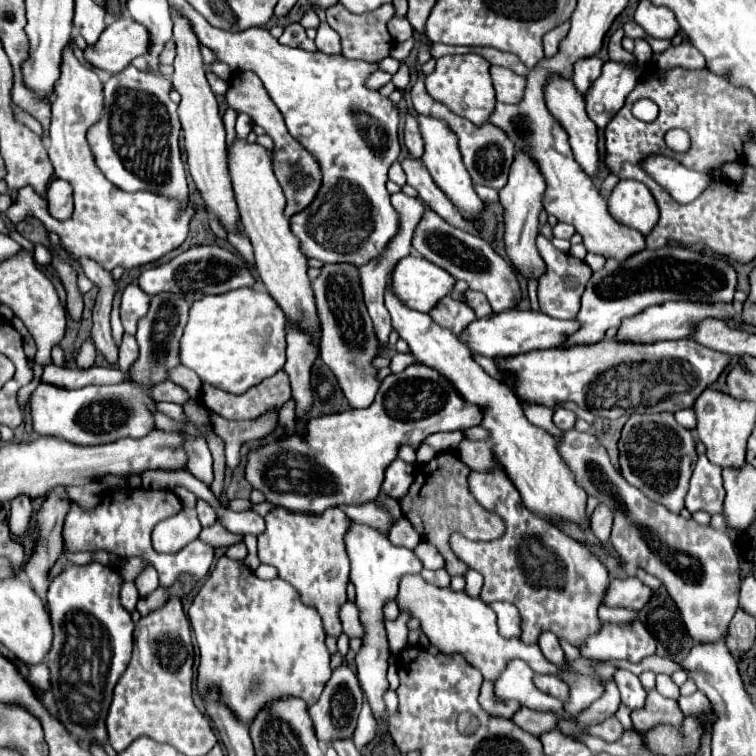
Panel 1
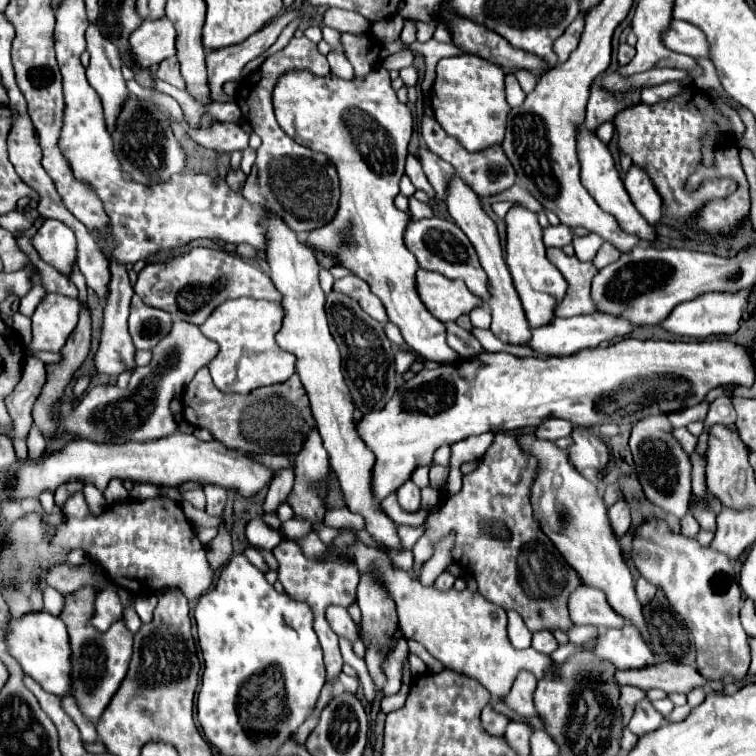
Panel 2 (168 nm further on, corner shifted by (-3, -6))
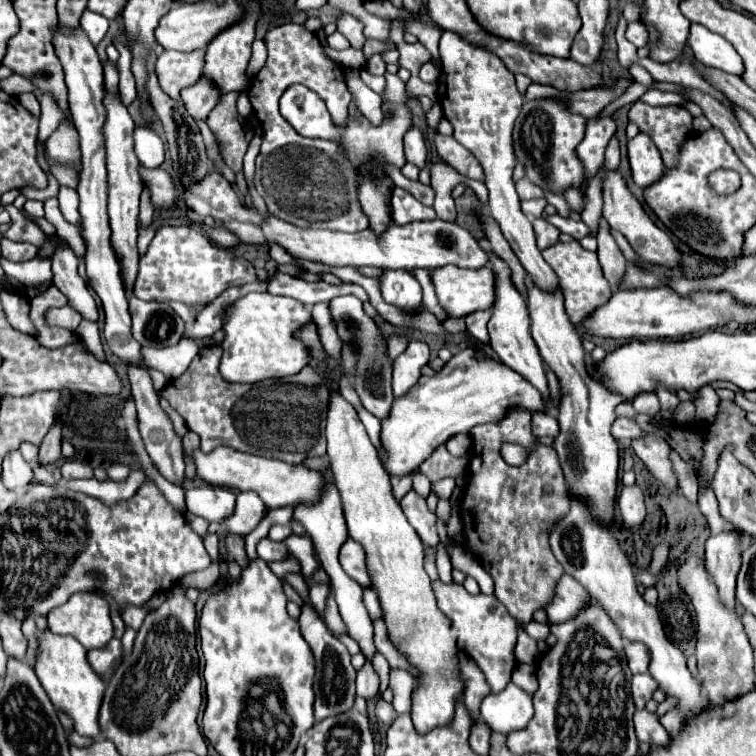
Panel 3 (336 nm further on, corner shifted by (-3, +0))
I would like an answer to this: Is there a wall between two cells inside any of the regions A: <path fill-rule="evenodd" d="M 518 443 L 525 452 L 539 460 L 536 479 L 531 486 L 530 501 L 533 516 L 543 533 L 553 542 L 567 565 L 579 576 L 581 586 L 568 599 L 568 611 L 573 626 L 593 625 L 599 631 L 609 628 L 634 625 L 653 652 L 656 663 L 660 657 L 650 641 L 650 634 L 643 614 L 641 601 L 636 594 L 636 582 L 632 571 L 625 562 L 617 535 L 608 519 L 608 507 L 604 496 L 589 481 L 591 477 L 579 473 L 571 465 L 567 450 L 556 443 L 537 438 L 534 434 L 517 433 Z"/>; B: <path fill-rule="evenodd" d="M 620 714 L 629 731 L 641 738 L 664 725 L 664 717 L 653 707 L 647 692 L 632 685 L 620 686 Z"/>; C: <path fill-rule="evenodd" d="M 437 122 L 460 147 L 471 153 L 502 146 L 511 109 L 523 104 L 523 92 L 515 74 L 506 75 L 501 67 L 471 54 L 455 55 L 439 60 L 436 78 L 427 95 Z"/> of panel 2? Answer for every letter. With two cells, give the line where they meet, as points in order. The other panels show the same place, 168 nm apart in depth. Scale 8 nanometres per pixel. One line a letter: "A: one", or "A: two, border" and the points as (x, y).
A: two, border (581, 586), (598, 588), (603, 593), (606, 602), (628, 623)
B: two, border (646, 698), (641, 699), (635, 705), (627, 724)
C: two, border (506, 75), (504, 77), (504, 93), (506, 101), (512, 107)

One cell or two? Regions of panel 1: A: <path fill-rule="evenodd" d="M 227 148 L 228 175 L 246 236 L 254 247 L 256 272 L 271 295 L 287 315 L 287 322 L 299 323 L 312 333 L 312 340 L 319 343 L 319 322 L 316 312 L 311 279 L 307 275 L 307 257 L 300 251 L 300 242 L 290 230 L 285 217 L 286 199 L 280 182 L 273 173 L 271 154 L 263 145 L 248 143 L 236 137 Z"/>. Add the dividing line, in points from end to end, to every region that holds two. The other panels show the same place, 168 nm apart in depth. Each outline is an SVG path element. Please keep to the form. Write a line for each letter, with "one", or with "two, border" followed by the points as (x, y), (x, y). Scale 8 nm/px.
A: one

